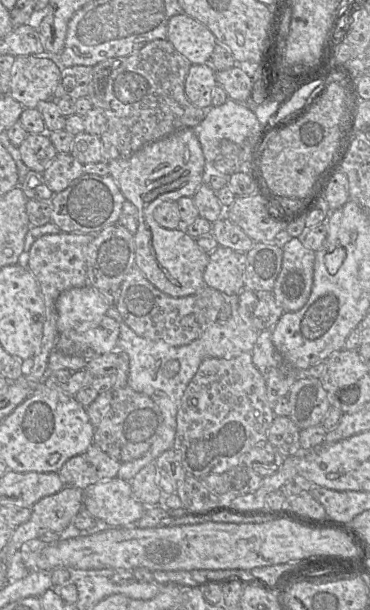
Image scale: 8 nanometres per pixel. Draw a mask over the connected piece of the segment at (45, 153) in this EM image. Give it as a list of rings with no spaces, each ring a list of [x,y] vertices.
[[[48,133],[27,134],[18,146],[23,163],[36,172],[43,173],[58,154]]]

